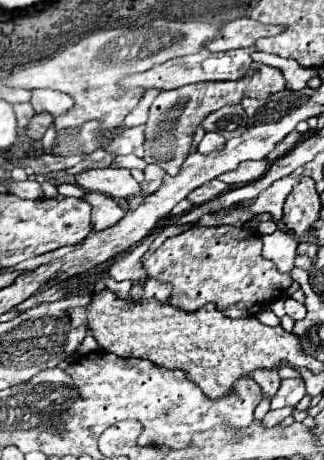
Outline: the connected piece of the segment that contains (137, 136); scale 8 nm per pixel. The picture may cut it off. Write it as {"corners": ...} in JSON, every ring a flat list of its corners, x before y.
{"corners":[[144,127,126,129,122,135,114,137,114,141,106,147,106,151,114,151,116,155,134,153,136,157,144,157]]}

